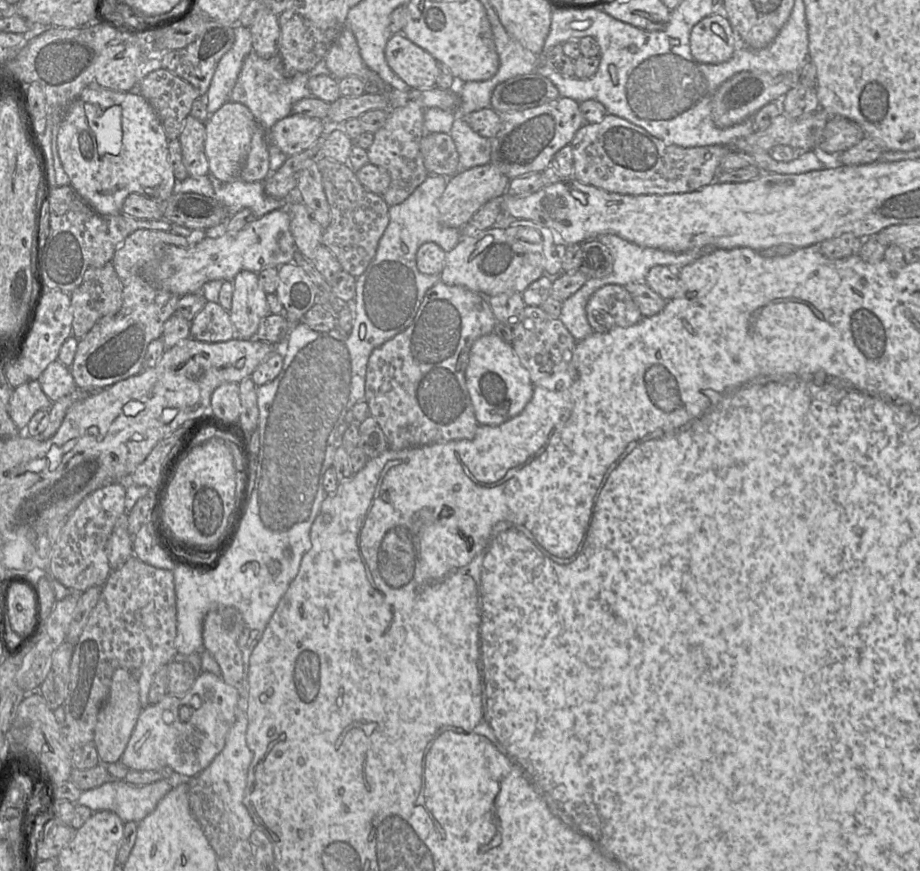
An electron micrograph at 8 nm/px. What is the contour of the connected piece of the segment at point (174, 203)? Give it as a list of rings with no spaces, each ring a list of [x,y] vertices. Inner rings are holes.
[[[173,193],[162,205],[164,220],[191,231],[209,230],[229,218],[227,209],[214,197],[196,193]]]

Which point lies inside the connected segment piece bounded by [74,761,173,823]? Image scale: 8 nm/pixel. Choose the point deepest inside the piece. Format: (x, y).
(132, 803)

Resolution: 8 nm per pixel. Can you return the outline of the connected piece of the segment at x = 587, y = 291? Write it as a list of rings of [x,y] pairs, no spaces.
[[[588,279],[577,292],[562,302],[559,319],[577,342],[594,333],[587,320],[586,305],[592,294],[603,286],[605,281]]]

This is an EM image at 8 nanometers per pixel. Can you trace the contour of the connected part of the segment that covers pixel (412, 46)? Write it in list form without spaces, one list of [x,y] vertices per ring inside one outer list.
[[[404,34],[391,36],[385,57],[393,72],[410,88],[428,90],[437,87],[439,62]]]

